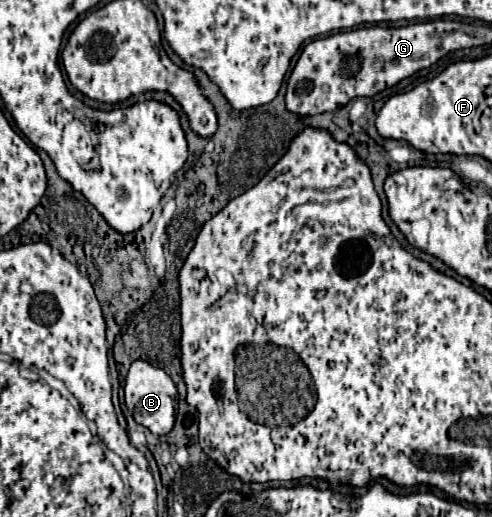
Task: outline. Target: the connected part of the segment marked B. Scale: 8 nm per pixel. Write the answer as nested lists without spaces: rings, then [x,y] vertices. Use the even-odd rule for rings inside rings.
[[[135,360],[131,364],[125,380],[125,404],[137,424],[145,426],[157,436],[169,434],[175,422],[175,402],[177,402],[177,388],[161,368],[155,368],[143,360]]]

